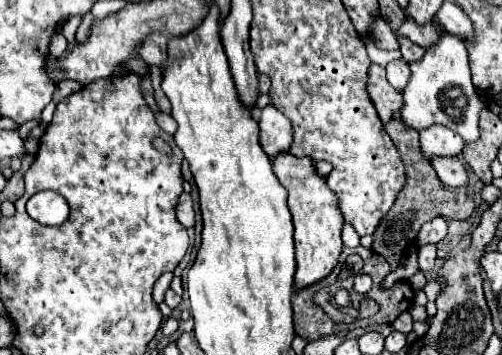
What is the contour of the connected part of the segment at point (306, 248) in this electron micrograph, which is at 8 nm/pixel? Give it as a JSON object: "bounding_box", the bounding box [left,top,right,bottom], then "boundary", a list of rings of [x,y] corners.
{"bounding_box":[273,153,343,289],"boundary":[[[281,153],[273,159],[273,171],[279,183],[287,189],[287,205],[293,217],[295,227],[295,259],[297,259],[297,273],[295,273],[295,287],[305,289],[313,283],[325,279],[337,265],[339,255],[343,251],[341,243],[341,227],[343,217],[337,209],[337,197],[327,187],[325,179],[315,173],[315,167],[309,157],[293,157],[291,153]]]}

